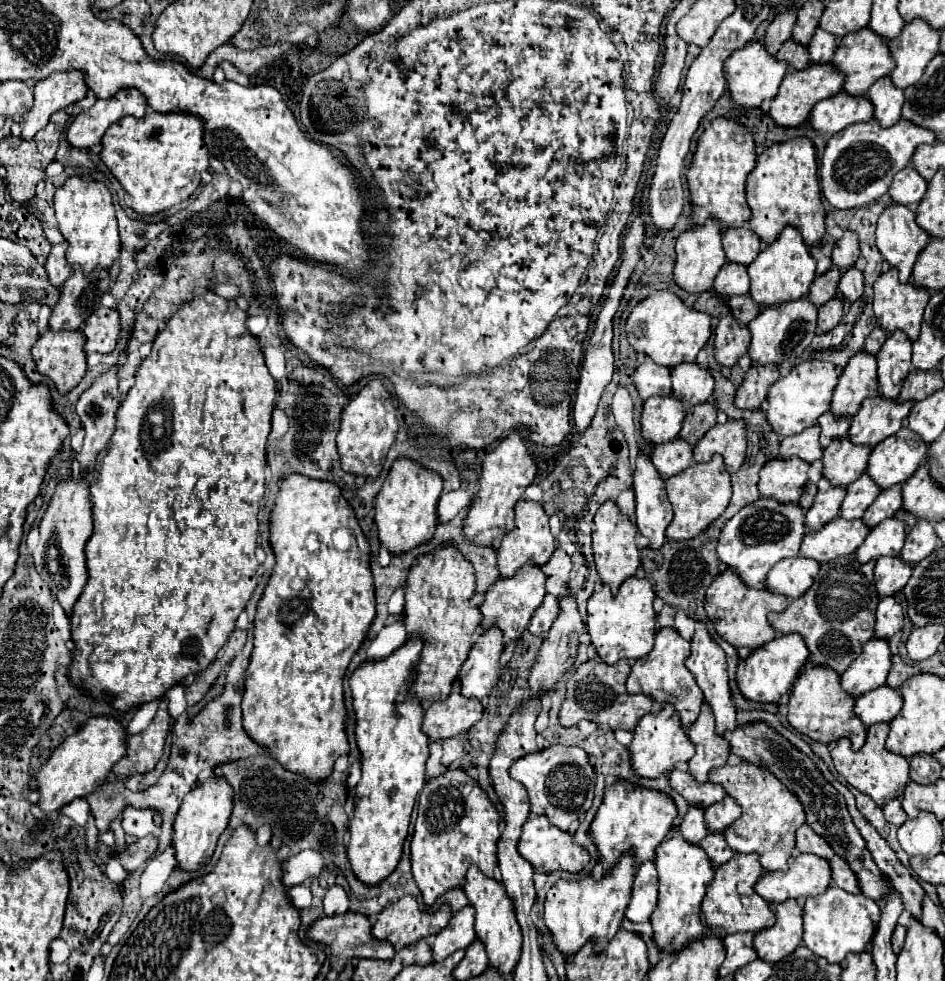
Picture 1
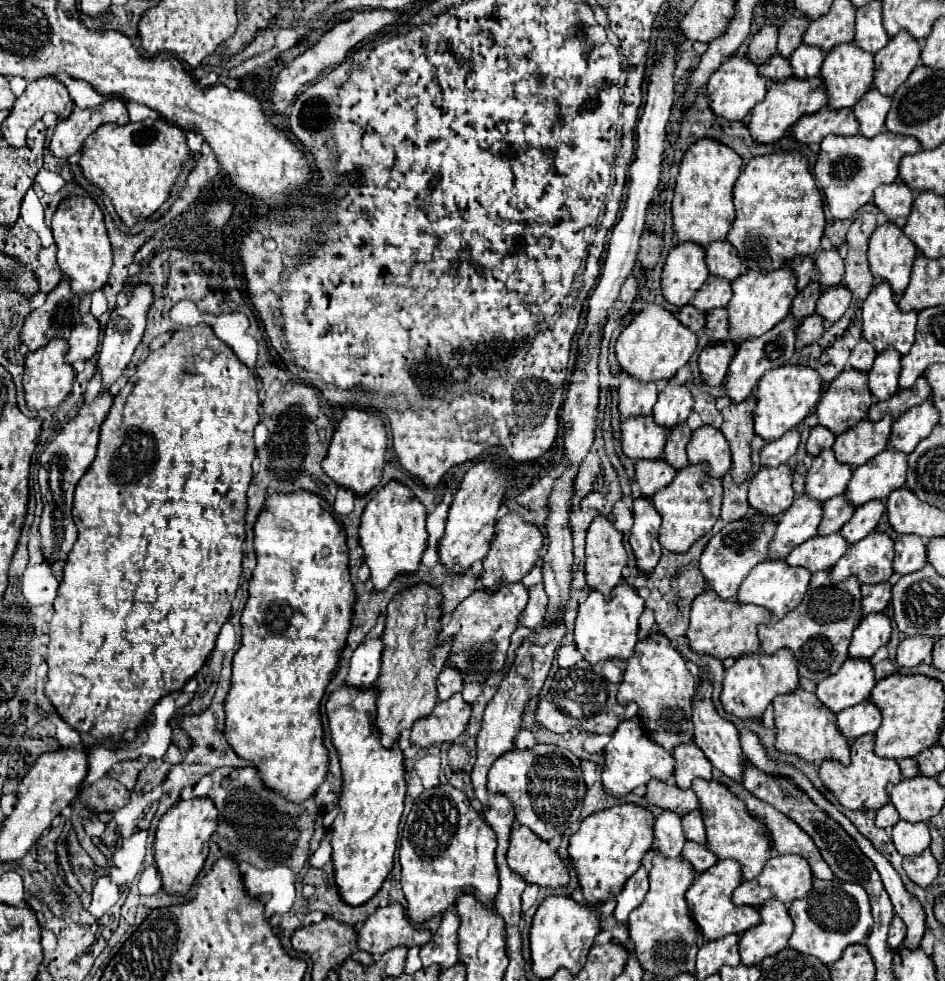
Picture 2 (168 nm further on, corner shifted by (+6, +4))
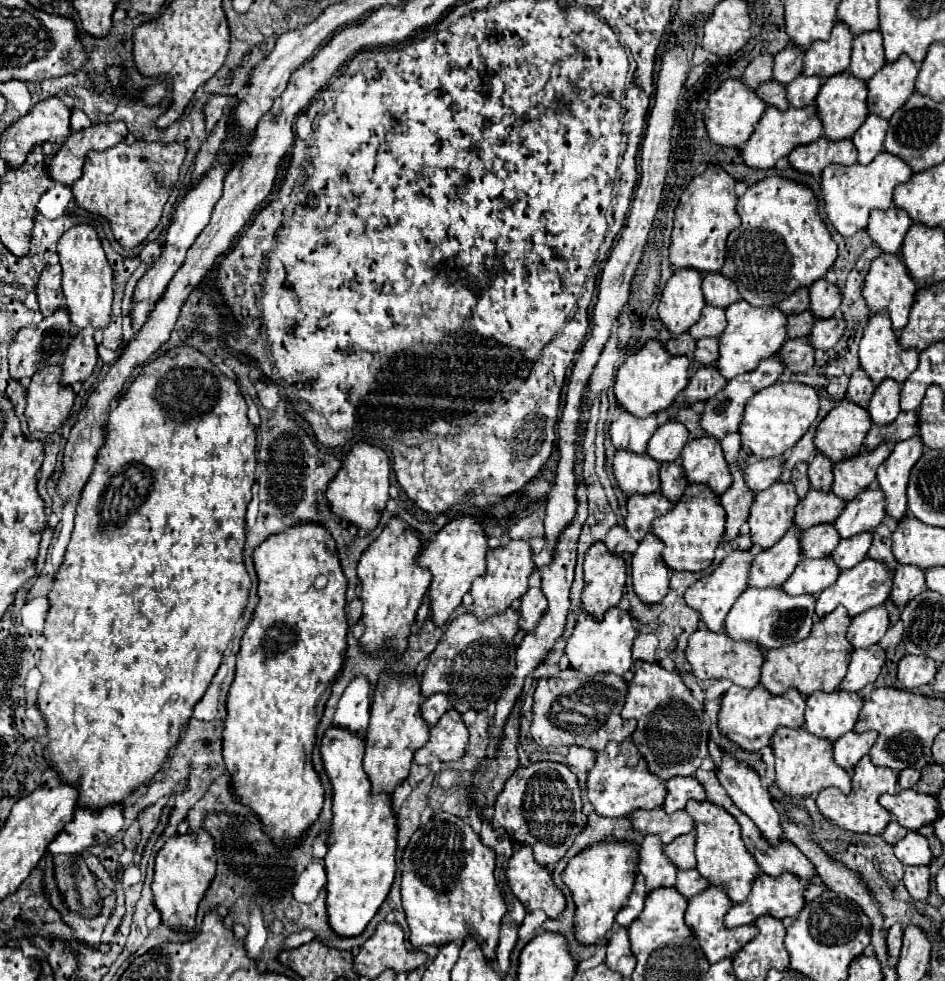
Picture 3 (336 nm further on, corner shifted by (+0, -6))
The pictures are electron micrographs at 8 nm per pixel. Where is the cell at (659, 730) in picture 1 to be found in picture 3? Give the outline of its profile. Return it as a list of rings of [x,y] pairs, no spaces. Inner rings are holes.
[[[632,741],[608,743],[604,751],[596,753],[596,763],[588,771],[586,797],[600,817],[628,817],[634,809],[662,807],[666,797],[666,781],[648,771],[646,761]]]

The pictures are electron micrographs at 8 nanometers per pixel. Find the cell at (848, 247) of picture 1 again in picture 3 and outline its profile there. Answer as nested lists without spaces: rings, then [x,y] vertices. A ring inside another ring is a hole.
[[[826,279],[816,281],[810,289],[810,311],[816,319],[828,319],[840,305],[840,291]]]

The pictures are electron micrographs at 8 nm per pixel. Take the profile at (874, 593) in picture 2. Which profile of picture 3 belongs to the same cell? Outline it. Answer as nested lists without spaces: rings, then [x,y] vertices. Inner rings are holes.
[[[880,605],[854,617],[846,637],[850,637],[850,643],[854,649],[868,649],[882,639],[886,629],[888,629],[888,613]]]

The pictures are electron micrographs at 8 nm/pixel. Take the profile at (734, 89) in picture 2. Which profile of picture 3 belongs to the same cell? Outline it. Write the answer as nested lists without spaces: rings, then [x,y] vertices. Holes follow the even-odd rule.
[[[728,79],[724,81],[716,93],[710,95],[708,99],[708,107],[704,109],[704,125],[706,125],[706,133],[708,137],[720,145],[720,147],[736,147],[742,149],[744,143],[750,139],[750,135],[754,133],[766,105],[762,103],[762,99],[758,99],[758,95],[746,87],[742,87],[744,83],[740,79]]]

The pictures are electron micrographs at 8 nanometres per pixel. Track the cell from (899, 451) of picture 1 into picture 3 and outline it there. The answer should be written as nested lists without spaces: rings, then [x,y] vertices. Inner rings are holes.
[[[868,487],[854,501],[846,503],[840,517],[834,521],[840,539],[850,539],[878,527],[884,519],[884,503],[880,487]]]

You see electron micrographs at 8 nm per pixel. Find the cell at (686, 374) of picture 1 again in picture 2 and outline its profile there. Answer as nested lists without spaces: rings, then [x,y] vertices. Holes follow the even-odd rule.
[[[664,381],[662,391],[658,393],[658,401],[654,405],[656,423],[664,427],[678,425],[688,419],[694,405],[694,397],[686,385],[674,385],[672,381]]]

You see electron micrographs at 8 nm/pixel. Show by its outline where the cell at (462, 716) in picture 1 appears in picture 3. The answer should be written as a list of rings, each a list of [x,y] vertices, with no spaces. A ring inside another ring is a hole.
[[[448,711],[440,717],[440,721],[430,729],[430,741],[416,751],[414,763],[430,765],[432,759],[440,759],[442,763],[458,761],[464,755],[468,743],[468,729],[462,723],[458,711]]]

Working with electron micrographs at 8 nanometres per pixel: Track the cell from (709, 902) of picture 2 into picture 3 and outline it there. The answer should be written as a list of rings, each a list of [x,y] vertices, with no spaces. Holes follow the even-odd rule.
[[[712,885],[688,901],[686,925],[694,931],[694,935],[696,935],[696,939],[698,939],[698,943],[700,943],[710,965],[718,963],[726,957],[732,957],[734,953],[740,951],[742,945],[746,945],[750,939],[754,939],[758,935],[758,929],[754,925],[742,925],[742,927],[726,929],[724,927],[724,915],[728,913],[730,907],[732,907],[732,901],[728,899],[726,891],[722,891],[722,887],[712,887]]]

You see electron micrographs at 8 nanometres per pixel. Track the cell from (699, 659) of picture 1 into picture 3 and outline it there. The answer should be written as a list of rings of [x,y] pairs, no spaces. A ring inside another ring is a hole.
[[[724,755],[724,757],[722,757],[722,767],[716,771],[716,777],[718,777],[718,781],[722,783],[722,787],[726,789],[726,793],[730,795],[730,799],[734,801],[734,805],[736,805],[738,809],[742,809],[742,811],[756,823],[756,827],[760,829],[762,837],[764,837],[770,845],[780,843],[780,841],[782,841],[782,835],[784,835],[782,825],[780,825],[782,819],[780,819],[780,813],[778,813],[778,811],[774,809],[774,805],[772,805],[772,799],[770,799],[768,789],[762,787],[762,781],[760,781],[758,773],[754,773],[754,769],[750,769],[748,765],[738,763],[738,761],[732,759],[730,755]]]

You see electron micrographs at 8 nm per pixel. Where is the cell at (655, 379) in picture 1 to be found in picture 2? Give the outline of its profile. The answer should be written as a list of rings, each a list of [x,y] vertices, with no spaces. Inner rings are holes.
[[[620,373],[618,409],[622,417],[650,415],[656,403],[656,395],[658,395],[658,389],[654,381],[632,381],[628,373]]]

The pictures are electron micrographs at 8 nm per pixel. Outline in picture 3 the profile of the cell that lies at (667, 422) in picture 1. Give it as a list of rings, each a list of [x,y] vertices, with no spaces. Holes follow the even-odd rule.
[[[616,451],[614,455],[614,477],[626,497],[656,493],[660,487],[658,469],[660,465],[648,455],[634,455],[630,451]]]

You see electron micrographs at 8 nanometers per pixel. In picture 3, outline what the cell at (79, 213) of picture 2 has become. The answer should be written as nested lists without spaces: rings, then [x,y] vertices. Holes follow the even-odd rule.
[[[76,225],[68,229],[58,241],[58,257],[62,265],[62,293],[70,321],[80,329],[88,325],[94,329],[104,329],[110,323],[114,275],[96,229],[90,225]]]

